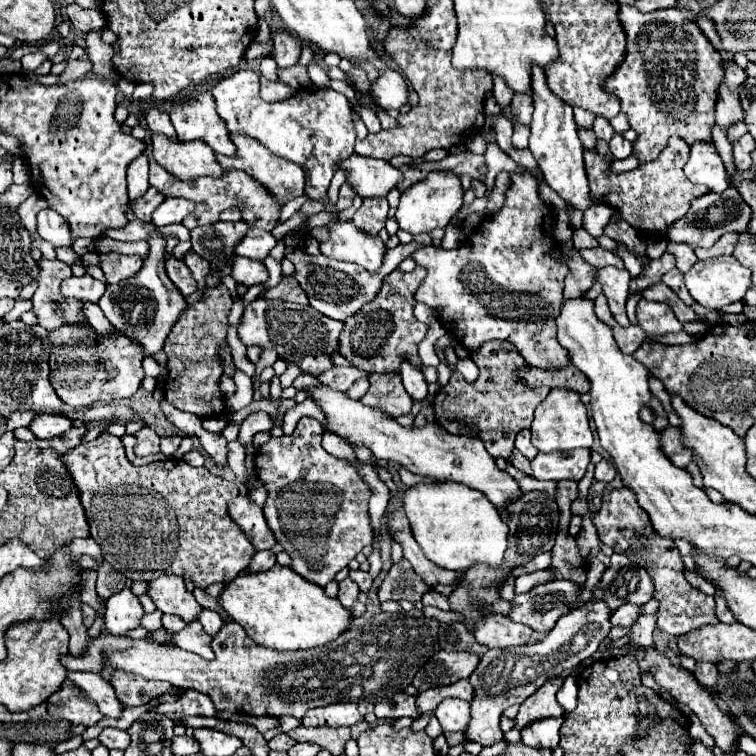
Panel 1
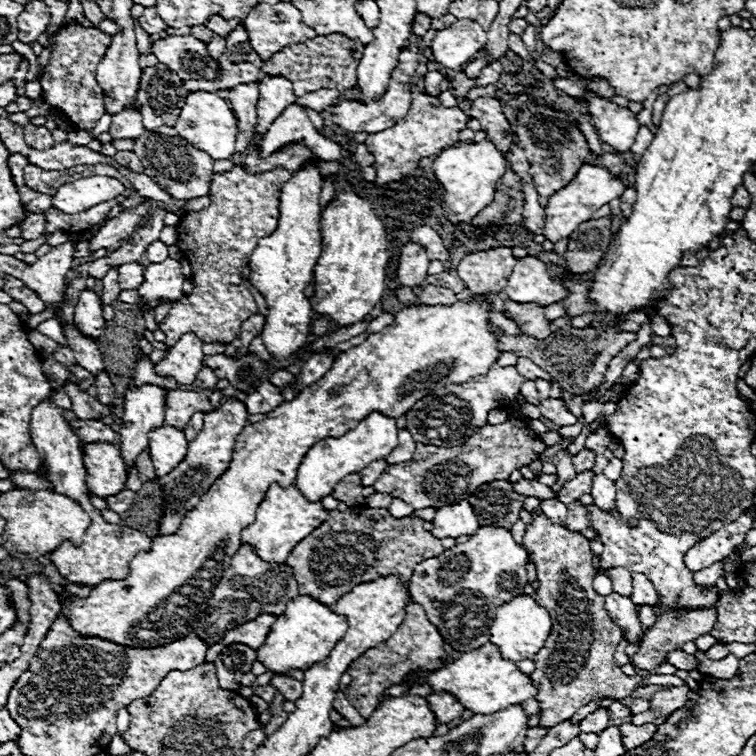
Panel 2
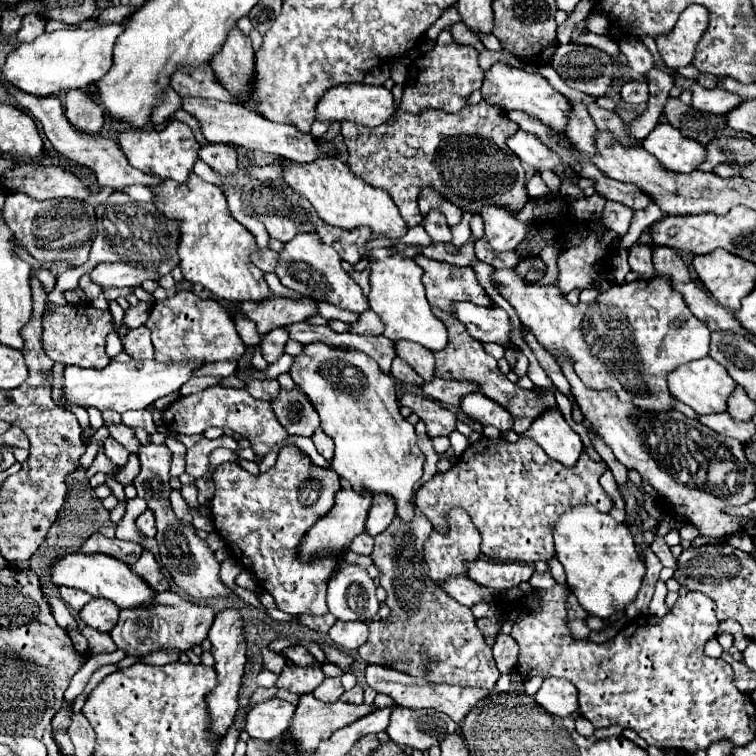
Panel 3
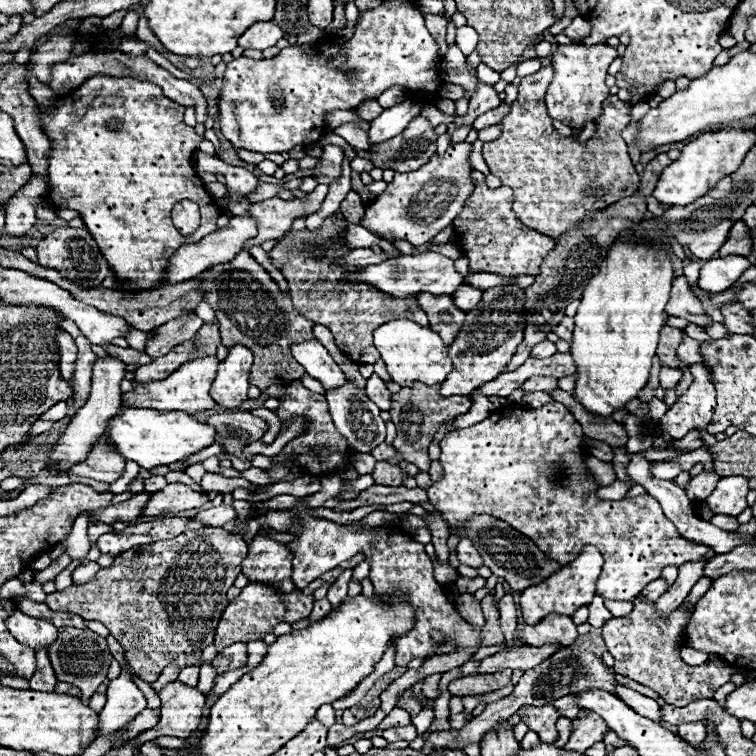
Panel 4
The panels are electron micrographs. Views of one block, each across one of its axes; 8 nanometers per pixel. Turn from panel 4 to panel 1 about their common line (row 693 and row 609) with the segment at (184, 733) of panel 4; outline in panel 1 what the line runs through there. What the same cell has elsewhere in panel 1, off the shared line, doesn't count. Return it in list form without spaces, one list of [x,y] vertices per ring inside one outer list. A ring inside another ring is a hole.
[[[164,574],[148,582],[146,594],[152,598],[158,610],[162,610],[164,614],[176,614],[186,622],[196,620],[198,612],[202,610],[202,606],[194,600],[194,594],[186,592],[184,580],[178,576]]]

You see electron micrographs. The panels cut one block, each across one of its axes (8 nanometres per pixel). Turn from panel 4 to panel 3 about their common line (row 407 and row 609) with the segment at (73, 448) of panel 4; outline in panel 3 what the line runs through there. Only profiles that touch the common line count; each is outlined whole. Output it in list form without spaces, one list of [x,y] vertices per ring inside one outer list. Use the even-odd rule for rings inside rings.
[[[94,598],[94,600],[90,600],[90,604],[86,604],[84,610],[80,610],[80,620],[94,630],[110,632],[116,626],[118,612],[120,612],[120,608],[112,600]]]

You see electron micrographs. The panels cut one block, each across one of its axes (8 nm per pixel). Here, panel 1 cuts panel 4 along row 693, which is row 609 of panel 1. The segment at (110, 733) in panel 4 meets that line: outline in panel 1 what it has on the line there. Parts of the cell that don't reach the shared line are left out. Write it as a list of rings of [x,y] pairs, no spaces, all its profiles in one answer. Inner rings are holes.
[[[124,588],[106,600],[106,630],[110,634],[126,634],[140,626],[144,610],[132,590]]]

